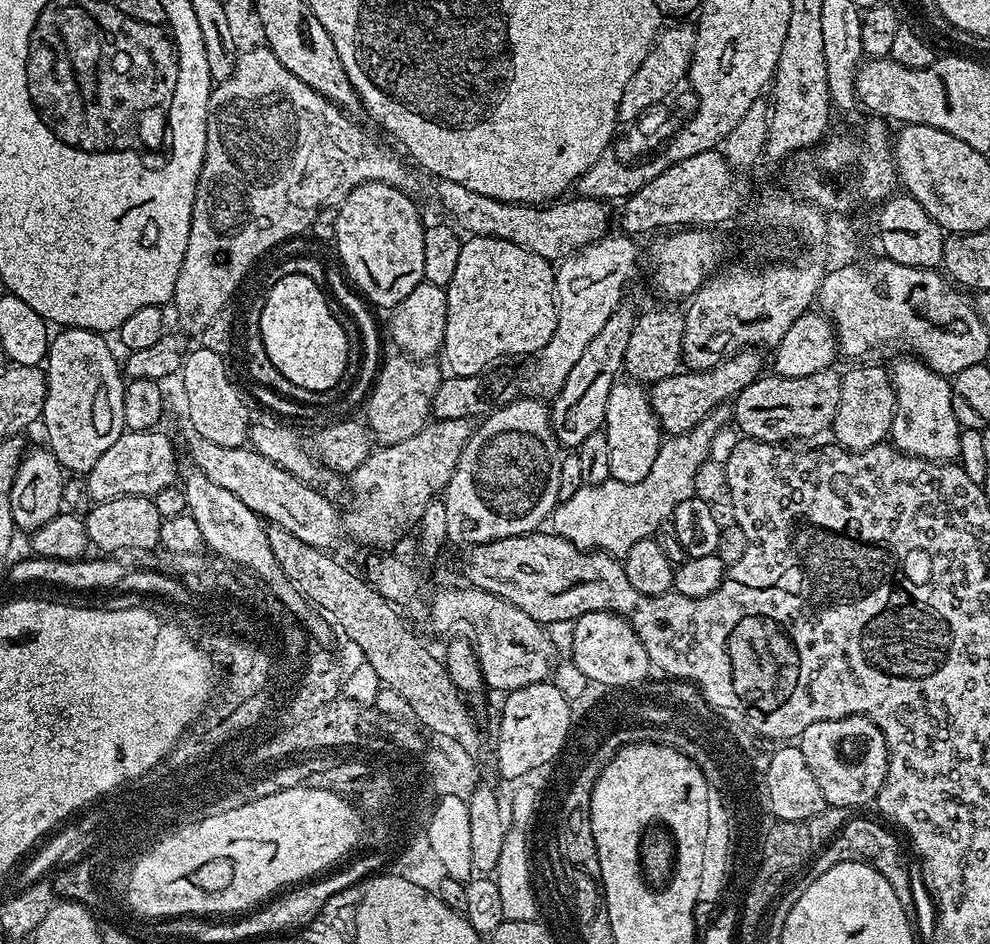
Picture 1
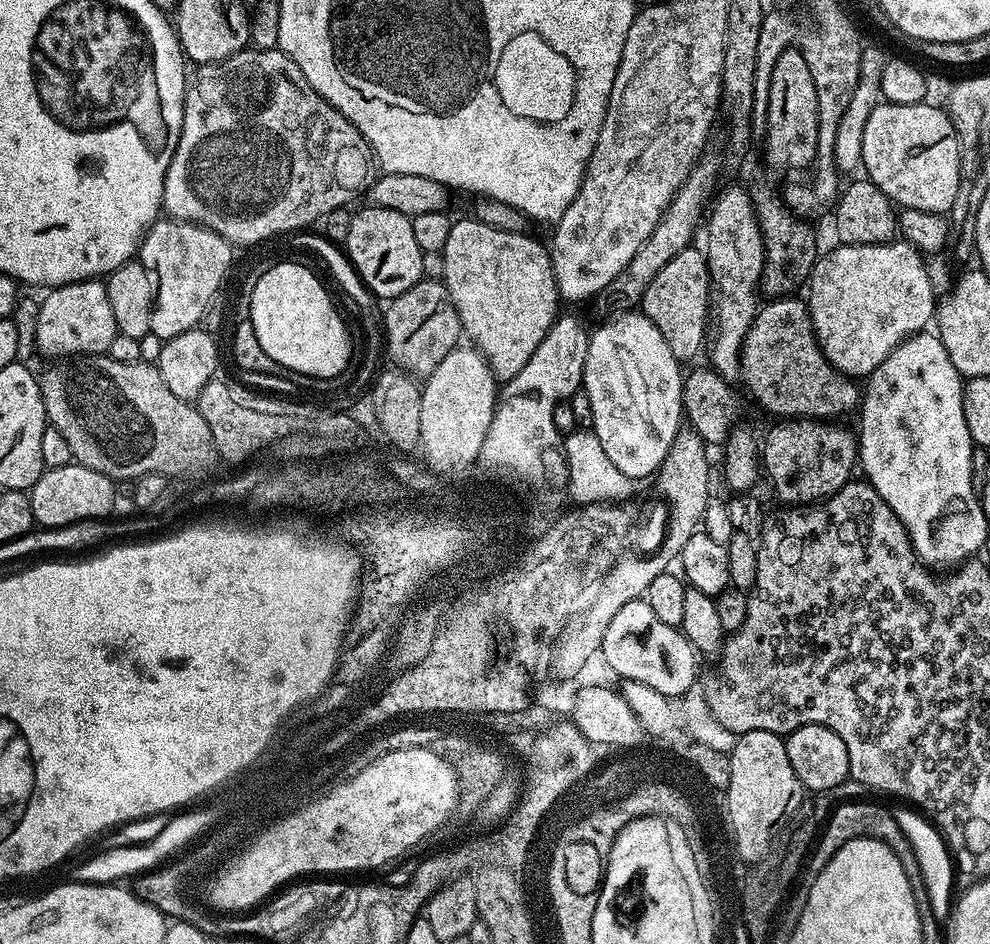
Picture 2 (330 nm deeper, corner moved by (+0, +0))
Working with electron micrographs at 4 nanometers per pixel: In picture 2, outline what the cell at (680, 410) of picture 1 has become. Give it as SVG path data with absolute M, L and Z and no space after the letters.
M772 298L757 312L744 345L739 351L739 369L742 384L752 391L752 396L764 408L769 408L776 418L840 418L847 412L855 413L862 404L862 388L853 377L836 378L826 366L827 357L812 328L812 314L803 299Z

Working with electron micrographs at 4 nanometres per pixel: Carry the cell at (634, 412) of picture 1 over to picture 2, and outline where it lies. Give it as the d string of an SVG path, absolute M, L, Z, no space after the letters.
M624 310L616 315L589 335L582 390L589 394L593 411L590 428L602 442L607 457L622 474L640 482L643 476L651 477L659 471L675 436L682 429L684 376L680 372L681 361L674 358L670 346L666 346L666 338L658 334L658 326L654 326L643 311Z

